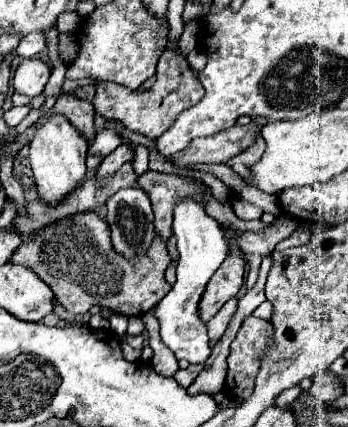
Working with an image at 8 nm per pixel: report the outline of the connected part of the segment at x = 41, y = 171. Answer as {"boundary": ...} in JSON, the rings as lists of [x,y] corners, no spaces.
{"boundary":[[[50,116],[38,128],[34,140],[30,142],[30,166],[34,172],[34,182],[38,198],[47,204],[64,202],[86,178],[86,152],[88,144],[78,136],[76,128],[66,122],[66,118]]]}

